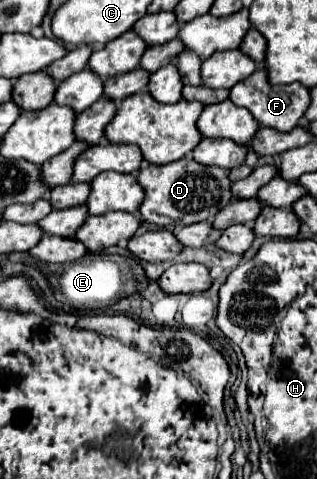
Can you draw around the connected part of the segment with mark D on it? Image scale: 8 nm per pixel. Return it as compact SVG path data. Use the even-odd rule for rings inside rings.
M190 156L180 158L178 162L170 162L166 166L150 166L148 162L142 162L138 182L144 188L140 214L146 222L152 222L152 214L168 216L170 220L182 224L212 222L214 214L218 214L218 210L222 210L222 206L232 200L228 174L216 166L202 166Z

